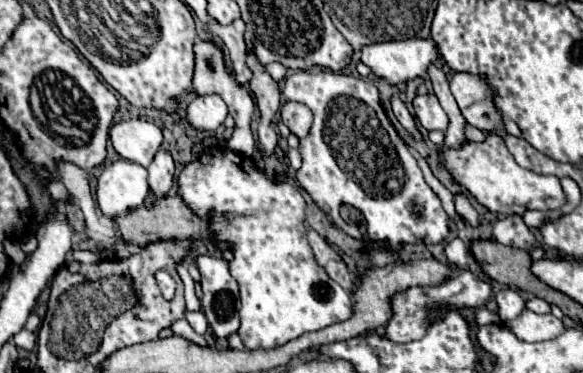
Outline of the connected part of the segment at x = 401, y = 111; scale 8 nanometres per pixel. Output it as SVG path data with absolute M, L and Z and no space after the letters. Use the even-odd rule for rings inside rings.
M393 96L393 98L391 98L391 110L393 110L395 118L399 120L399 124L401 124L415 140L421 140L421 132L419 132L419 128L417 128L417 124L415 124L415 118L411 116L411 112L407 110L407 106L401 102L399 96Z

